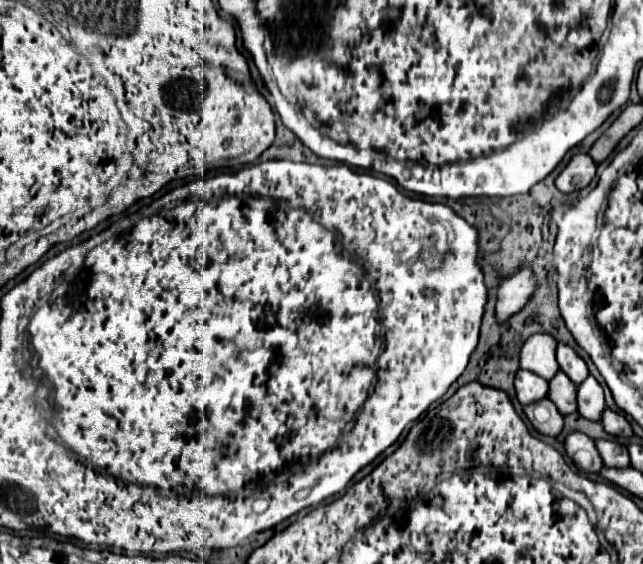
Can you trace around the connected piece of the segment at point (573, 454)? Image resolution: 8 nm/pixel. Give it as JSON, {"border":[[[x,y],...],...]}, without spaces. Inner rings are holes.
{"border":[[[570,432],[564,440],[566,454],[576,462],[576,466],[584,472],[600,472],[602,458],[594,446],[594,440],[584,432]]]}

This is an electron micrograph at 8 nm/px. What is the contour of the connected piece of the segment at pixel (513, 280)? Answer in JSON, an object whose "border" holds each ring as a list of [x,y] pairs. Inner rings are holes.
{"border":[[[522,268],[518,274],[504,280],[498,288],[498,302],[496,302],[496,316],[498,320],[506,320],[516,314],[532,296],[534,280],[530,278],[532,272]]]}

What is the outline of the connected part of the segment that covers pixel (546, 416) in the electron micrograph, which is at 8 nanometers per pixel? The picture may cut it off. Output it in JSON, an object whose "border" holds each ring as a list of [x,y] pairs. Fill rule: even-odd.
{"border":[[[548,398],[538,400],[530,406],[524,408],[524,414],[528,416],[528,420],[532,422],[532,426],[546,436],[558,436],[562,432],[564,420],[562,414],[558,412],[558,408],[554,406],[554,402],[550,402]]]}

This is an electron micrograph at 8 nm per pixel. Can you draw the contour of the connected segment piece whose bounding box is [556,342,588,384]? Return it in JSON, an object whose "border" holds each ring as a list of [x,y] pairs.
{"border":[[[564,342],[558,344],[558,350],[556,350],[556,360],[560,364],[560,370],[568,374],[568,378],[576,384],[580,384],[586,376],[588,376],[588,366],[586,362]]]}

